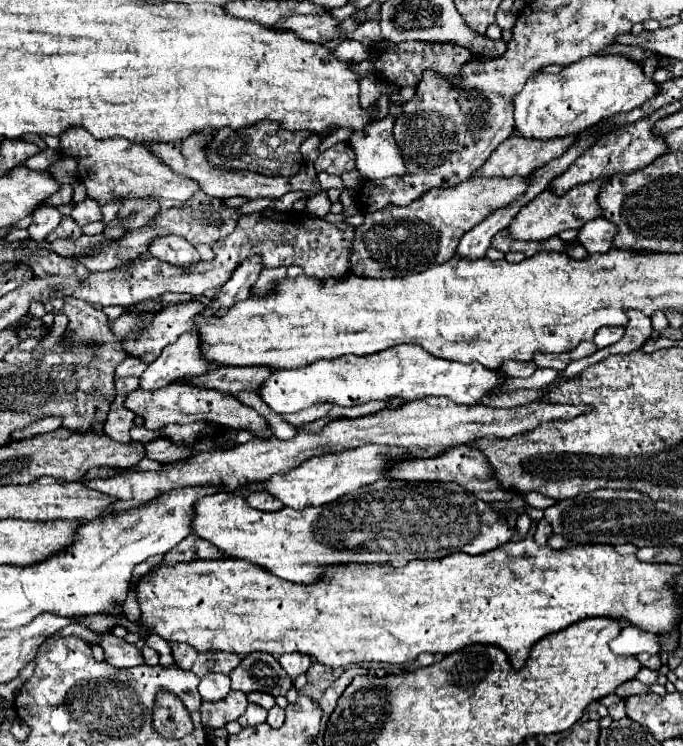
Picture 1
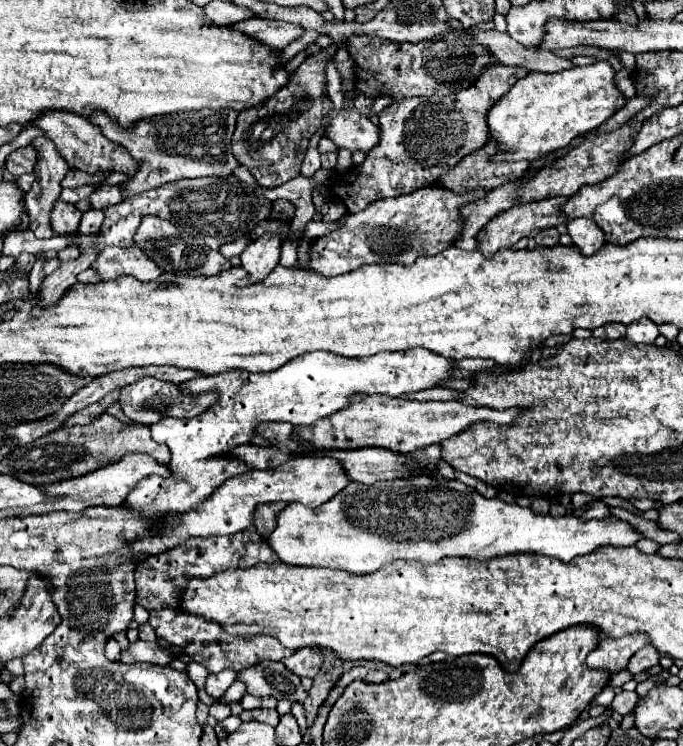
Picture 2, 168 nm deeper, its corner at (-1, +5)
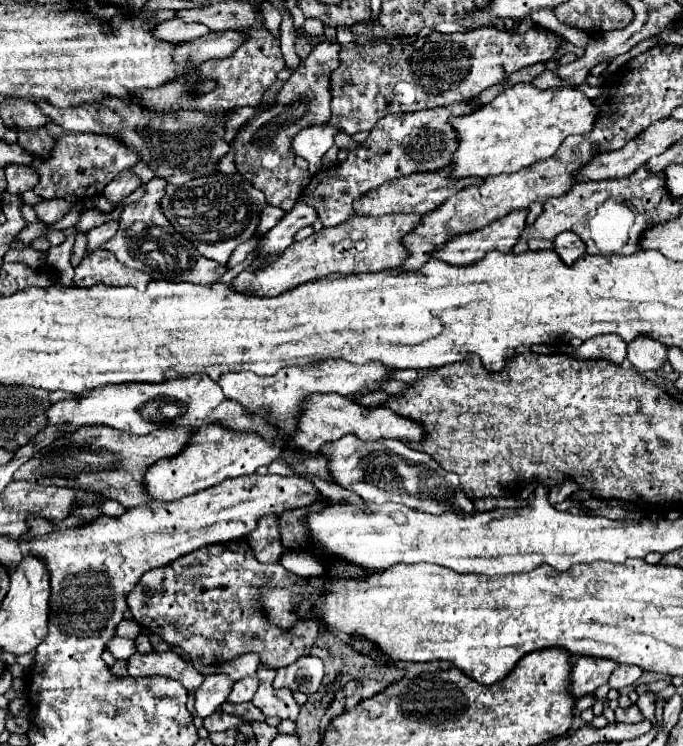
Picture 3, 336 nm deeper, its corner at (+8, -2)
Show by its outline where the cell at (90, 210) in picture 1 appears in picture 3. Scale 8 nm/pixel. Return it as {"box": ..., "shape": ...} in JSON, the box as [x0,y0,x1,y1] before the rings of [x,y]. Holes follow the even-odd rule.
{"box":[102,170,140,204],"shape":[[[122,170],[122,174],[118,178],[114,178],[102,192],[102,196],[112,202],[118,204],[124,196],[128,196],[132,190],[136,190],[140,186],[140,178],[130,174],[130,170]]]}

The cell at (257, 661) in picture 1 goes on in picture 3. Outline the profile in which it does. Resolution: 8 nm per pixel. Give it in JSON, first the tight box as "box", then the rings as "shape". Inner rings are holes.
{"box":[252,670,300,720],"shape":[[[264,670],[264,672],[258,672],[258,674],[260,674],[260,686],[258,686],[258,690],[256,690],[254,698],[252,698],[252,704],[256,708],[260,708],[266,716],[278,716],[278,718],[296,720],[300,706],[296,704],[292,692],[272,686],[274,672]]]}

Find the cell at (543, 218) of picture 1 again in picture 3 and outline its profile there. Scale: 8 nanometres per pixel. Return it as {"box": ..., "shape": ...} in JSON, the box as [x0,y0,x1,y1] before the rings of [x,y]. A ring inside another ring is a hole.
{"box":[434,210,528,266],"shape":[[[516,210],[476,232],[456,236],[448,240],[448,244],[438,248],[434,252],[434,258],[454,266],[470,266],[474,262],[480,262],[492,250],[510,252],[512,246],[520,240],[526,216],[528,210]]]}

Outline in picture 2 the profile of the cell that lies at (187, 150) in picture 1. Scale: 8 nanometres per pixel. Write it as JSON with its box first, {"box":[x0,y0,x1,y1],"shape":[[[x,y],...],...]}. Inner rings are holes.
{"box":[87,109,239,197],"shape":[[[201,109],[201,111],[183,111],[175,115],[157,115],[149,121],[135,123],[133,129],[123,129],[113,117],[105,111],[93,111],[87,119],[97,125],[107,139],[125,147],[135,161],[139,161],[139,173],[127,183],[125,197],[141,193],[145,189],[157,189],[165,183],[179,181],[183,177],[221,177],[233,173],[239,165],[231,153],[231,147],[219,143],[219,135],[233,135],[237,111],[233,109]]]}

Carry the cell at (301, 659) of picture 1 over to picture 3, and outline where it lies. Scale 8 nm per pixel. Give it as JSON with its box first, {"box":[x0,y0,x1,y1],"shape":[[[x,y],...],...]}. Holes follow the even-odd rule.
{"box":[274,656,324,694],"shape":[[[304,656],[298,658],[294,664],[276,670],[274,686],[276,688],[288,688],[288,690],[300,690],[304,694],[312,694],[318,690],[320,680],[324,676],[324,664],[316,656]]]}

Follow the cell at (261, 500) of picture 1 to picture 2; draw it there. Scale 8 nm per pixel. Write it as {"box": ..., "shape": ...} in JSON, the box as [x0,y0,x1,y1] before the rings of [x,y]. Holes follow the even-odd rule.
{"box":[255,503,285,537],"shape":[[[265,503],[257,507],[255,515],[255,529],[261,537],[269,537],[271,531],[277,527],[277,515],[285,509],[285,503]]]}

